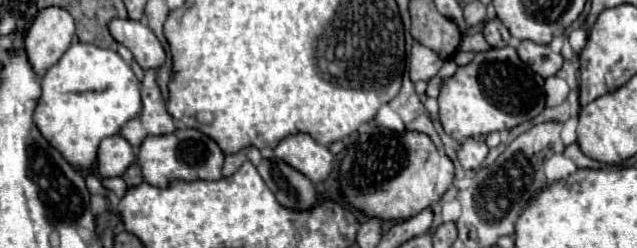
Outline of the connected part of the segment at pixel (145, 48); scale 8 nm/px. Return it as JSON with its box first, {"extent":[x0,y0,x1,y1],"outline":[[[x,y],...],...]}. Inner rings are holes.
{"extent":[109,17,165,69],"outline":[[[113,17],[109,21],[109,31],[119,45],[127,47],[133,53],[135,61],[143,69],[149,69],[149,67],[157,69],[163,65],[165,51],[163,51],[161,43],[157,41],[157,37],[153,35],[153,31],[147,25],[143,25],[141,21]]]}

